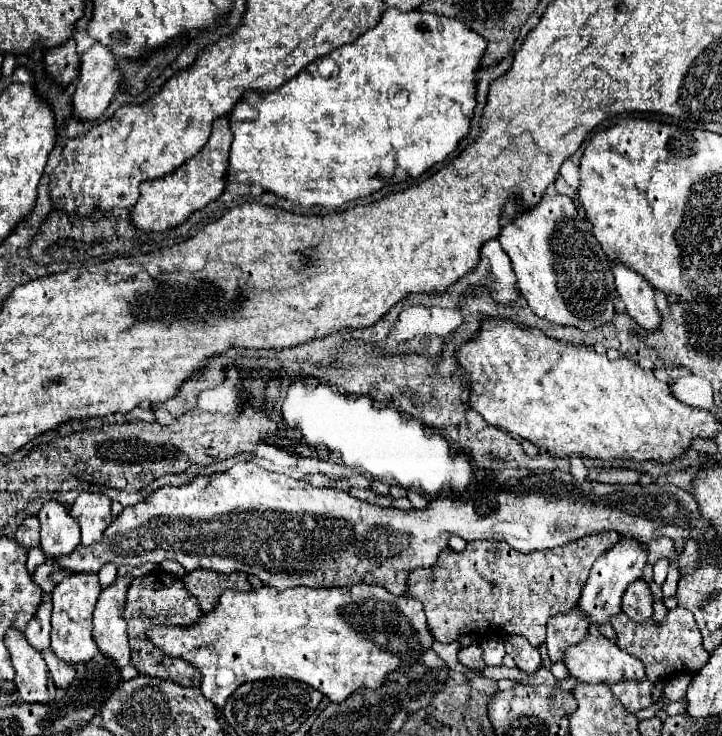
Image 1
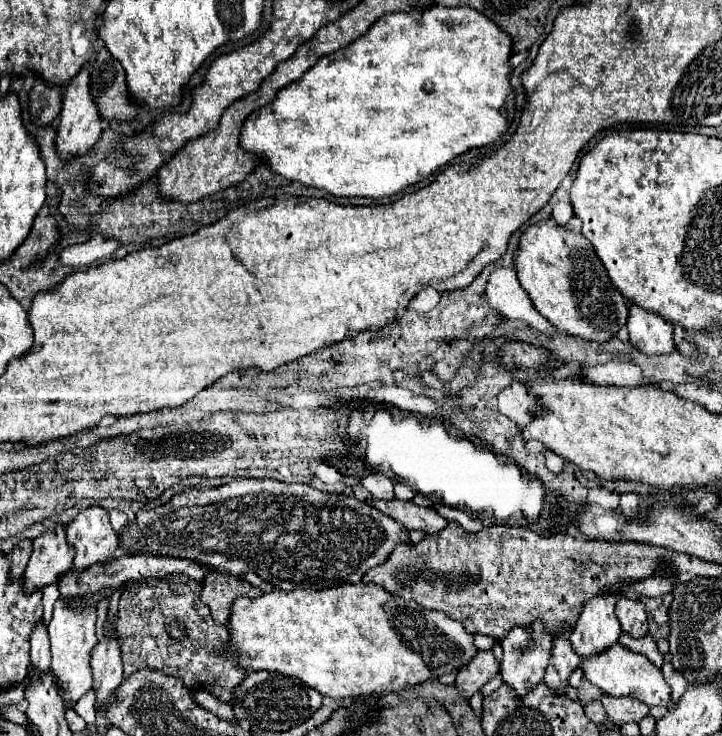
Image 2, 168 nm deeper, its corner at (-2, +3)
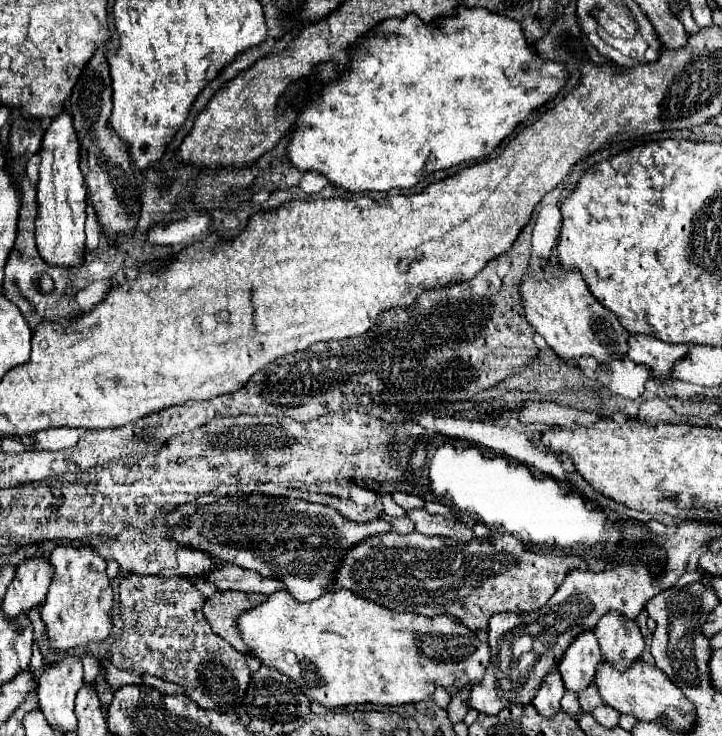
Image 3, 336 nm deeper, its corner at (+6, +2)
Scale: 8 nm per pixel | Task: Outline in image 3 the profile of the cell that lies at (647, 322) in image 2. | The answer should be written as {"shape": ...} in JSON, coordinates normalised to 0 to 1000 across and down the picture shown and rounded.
{"shape":[[[873,457],[873,481],[870,486],[881,495],[892,495],[900,500],[903,514],[925,516],[934,495],[950,486],[950,467],[922,467],[909,459],[878,459]]]}

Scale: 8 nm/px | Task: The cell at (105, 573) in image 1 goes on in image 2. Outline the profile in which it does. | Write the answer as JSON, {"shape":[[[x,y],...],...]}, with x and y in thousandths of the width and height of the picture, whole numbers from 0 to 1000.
{"shape":[[[143,814],[134,821],[133,864],[136,871],[144,865],[144,846],[148,840],[151,815]]]}

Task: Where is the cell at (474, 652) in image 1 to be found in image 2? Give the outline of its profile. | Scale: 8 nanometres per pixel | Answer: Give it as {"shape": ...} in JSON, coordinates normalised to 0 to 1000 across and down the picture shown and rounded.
{"shape":[[[662,885],[651,904],[643,904],[632,917],[632,931],[640,936],[643,947],[651,950],[665,939],[693,909],[693,901],[679,885]]]}

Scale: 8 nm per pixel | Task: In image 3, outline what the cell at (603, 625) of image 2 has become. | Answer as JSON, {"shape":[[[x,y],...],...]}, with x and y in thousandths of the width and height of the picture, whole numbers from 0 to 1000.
{"shape":[[[823,859],[801,864],[789,880],[784,883],[778,899],[773,902],[773,913],[778,918],[781,935],[792,940],[806,940],[817,932],[825,916],[825,905],[834,899],[834,889],[828,883],[828,872]]]}

